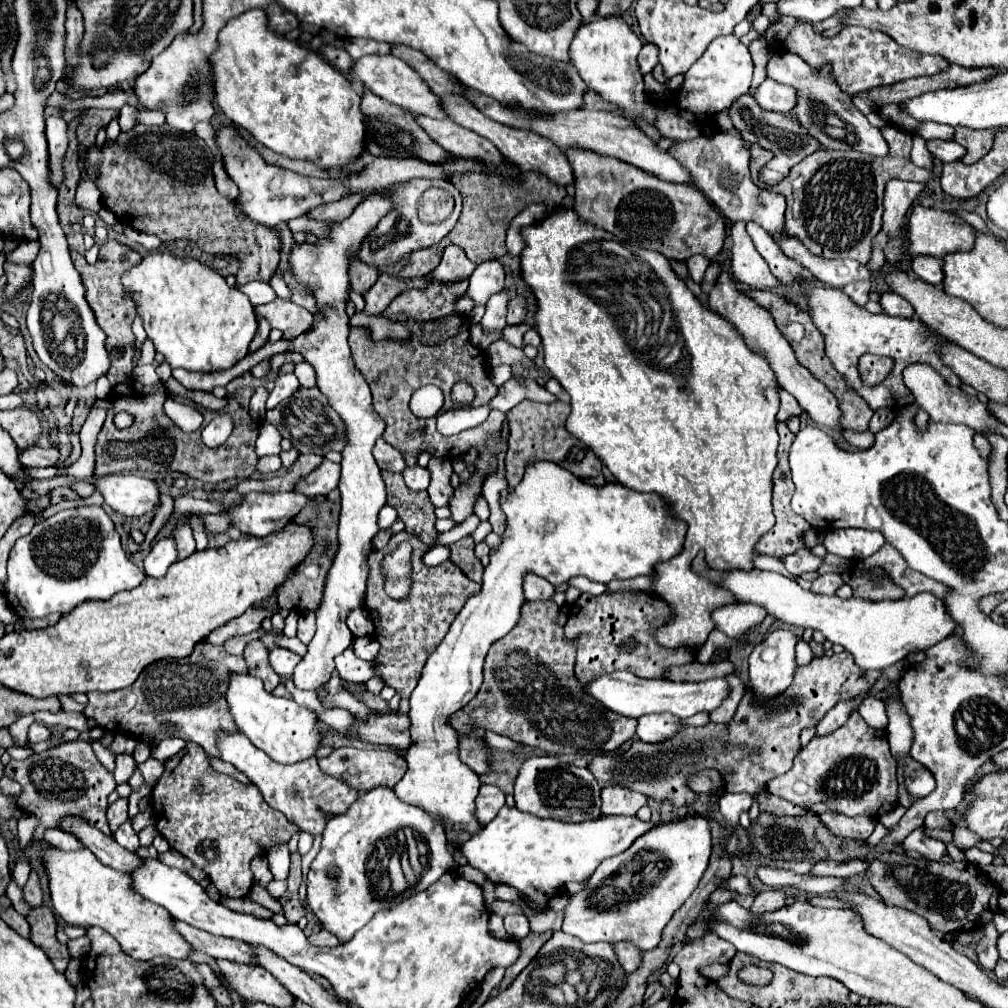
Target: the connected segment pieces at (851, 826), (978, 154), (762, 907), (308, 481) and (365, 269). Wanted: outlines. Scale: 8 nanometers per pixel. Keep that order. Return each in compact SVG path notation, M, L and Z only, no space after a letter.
M824 812L820 816L820 822L826 828L830 828L832 834L836 834L840 838L854 838L854 840L866 840L876 826L876 820L872 820L868 816L848 818L848 816L842 816L836 812Z
M956 128L954 142L966 148L966 156L962 158L964 164L974 164L992 148L994 130L970 130L970 128Z
M766 890L756 896L754 904L750 906L750 912L752 914L774 912L774 910L780 910L784 902L786 902L786 890Z
M324 458L320 468L316 468L310 476L306 476L296 484L296 492L302 492L306 496L326 496L328 492L338 488L338 482L340 482L340 464L334 464Z
M352 260L352 266L348 268L348 276L350 276L350 288L356 290L358 294L366 294L366 290L376 282L378 278L378 270L364 264L362 260Z

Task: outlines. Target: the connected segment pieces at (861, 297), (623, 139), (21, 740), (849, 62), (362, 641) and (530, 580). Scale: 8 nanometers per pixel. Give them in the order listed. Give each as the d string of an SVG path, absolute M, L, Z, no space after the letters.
M858 280L858 282L852 282L852 284L846 284L842 290L844 294L848 294L858 306L864 306L868 302L868 292L872 288L872 280Z
M466 88L466 96L488 118L498 120L508 126L516 126L516 128L530 128L530 130L546 136L548 140L552 140L558 148L572 148L572 146L586 148L596 154L612 156L622 162L628 162L660 180L676 182L676 184L692 184L692 176L688 176L688 170L682 168L682 164L668 150L658 150L656 142L652 138L648 138L640 128L636 128L636 124L632 124L632 120L624 120L624 116L620 116L620 112L572 110L572 112L558 112L552 116L536 116L536 114L524 116L522 110L508 110L500 102L496 102L488 96L482 96L476 90Z
M28 714L28 716L22 716L20 720L16 720L12 726L10 726L10 732L12 732L12 736L14 736L14 740L18 742L18 744L26 744L28 742L28 738L26 738L26 734L28 734L28 726L34 722L34 714Z
M798 22L790 30L790 34L778 44L778 48L804 58L804 62L810 64L814 72L820 72L820 68L830 62L832 78L846 94L858 94L882 84L894 84L916 76L932 76L948 68L948 60L944 60L942 56L912 52L894 42L888 34L862 26L846 26L834 38L822 38L814 32L812 24Z
M368 636L368 638L354 638L354 652L362 660L372 662L376 658L376 654L378 654L378 648L380 646L376 644L376 640L372 636Z
M528 574L524 580L526 600L550 600L554 596L554 592L556 592L554 586L536 574Z

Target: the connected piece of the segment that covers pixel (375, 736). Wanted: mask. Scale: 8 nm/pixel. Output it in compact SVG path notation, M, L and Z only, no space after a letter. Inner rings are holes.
M378 714L368 720L368 724L356 722L352 730L362 742L392 746L392 748L408 748L412 746L410 736L410 720L406 714Z

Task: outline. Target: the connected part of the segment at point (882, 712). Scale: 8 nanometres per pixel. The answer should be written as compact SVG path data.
M868 696L860 704L860 710L858 712L866 720L866 724L872 726L872 728L876 728L876 730L884 730L884 724L888 724L884 702L878 700L878 698L874 698L874 696Z

